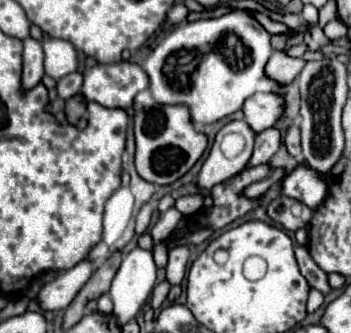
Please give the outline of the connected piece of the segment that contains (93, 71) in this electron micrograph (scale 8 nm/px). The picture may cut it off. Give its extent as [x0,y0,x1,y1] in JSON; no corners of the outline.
[82,61,148,109]

